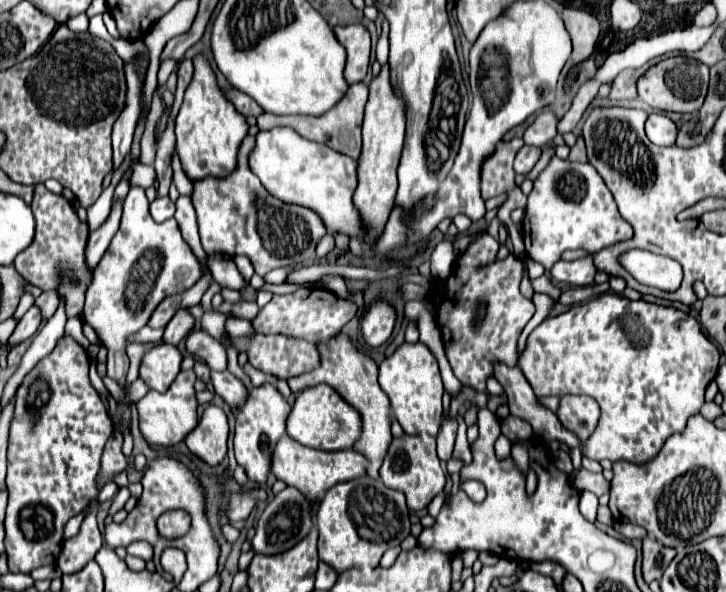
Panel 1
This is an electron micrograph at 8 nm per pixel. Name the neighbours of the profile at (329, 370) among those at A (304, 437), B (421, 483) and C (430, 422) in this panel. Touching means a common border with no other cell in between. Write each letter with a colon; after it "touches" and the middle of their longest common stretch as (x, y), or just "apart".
A: touches (344, 400)
B: touches (384, 457)
C: touches (384, 392)

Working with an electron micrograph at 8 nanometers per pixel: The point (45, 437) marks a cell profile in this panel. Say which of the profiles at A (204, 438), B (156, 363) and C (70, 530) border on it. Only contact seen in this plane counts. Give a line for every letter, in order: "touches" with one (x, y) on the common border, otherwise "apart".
A: apart
B: apart
C: touches (68, 520)

